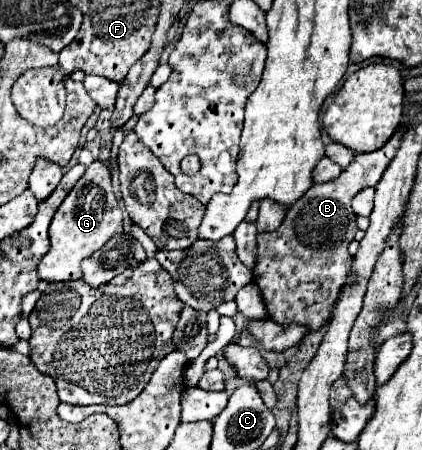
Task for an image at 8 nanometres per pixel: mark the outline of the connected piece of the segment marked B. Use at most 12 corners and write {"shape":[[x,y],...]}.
{"shape":[[402,141],[356,153],[258,233],[272,321],[324,327],[352,267],[350,201]]}

